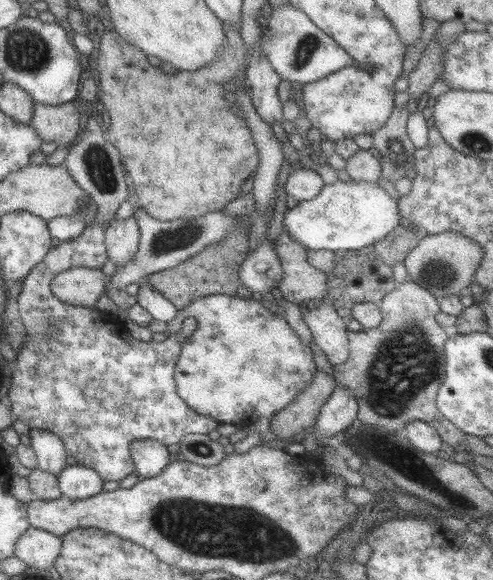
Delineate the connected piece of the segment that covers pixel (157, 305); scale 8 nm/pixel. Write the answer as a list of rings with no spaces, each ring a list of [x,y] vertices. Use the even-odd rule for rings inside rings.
[[[150,275],[144,276],[139,282],[138,294],[135,297],[138,304],[142,305],[156,320],[170,322],[176,318],[179,309],[158,290],[150,286]]]

